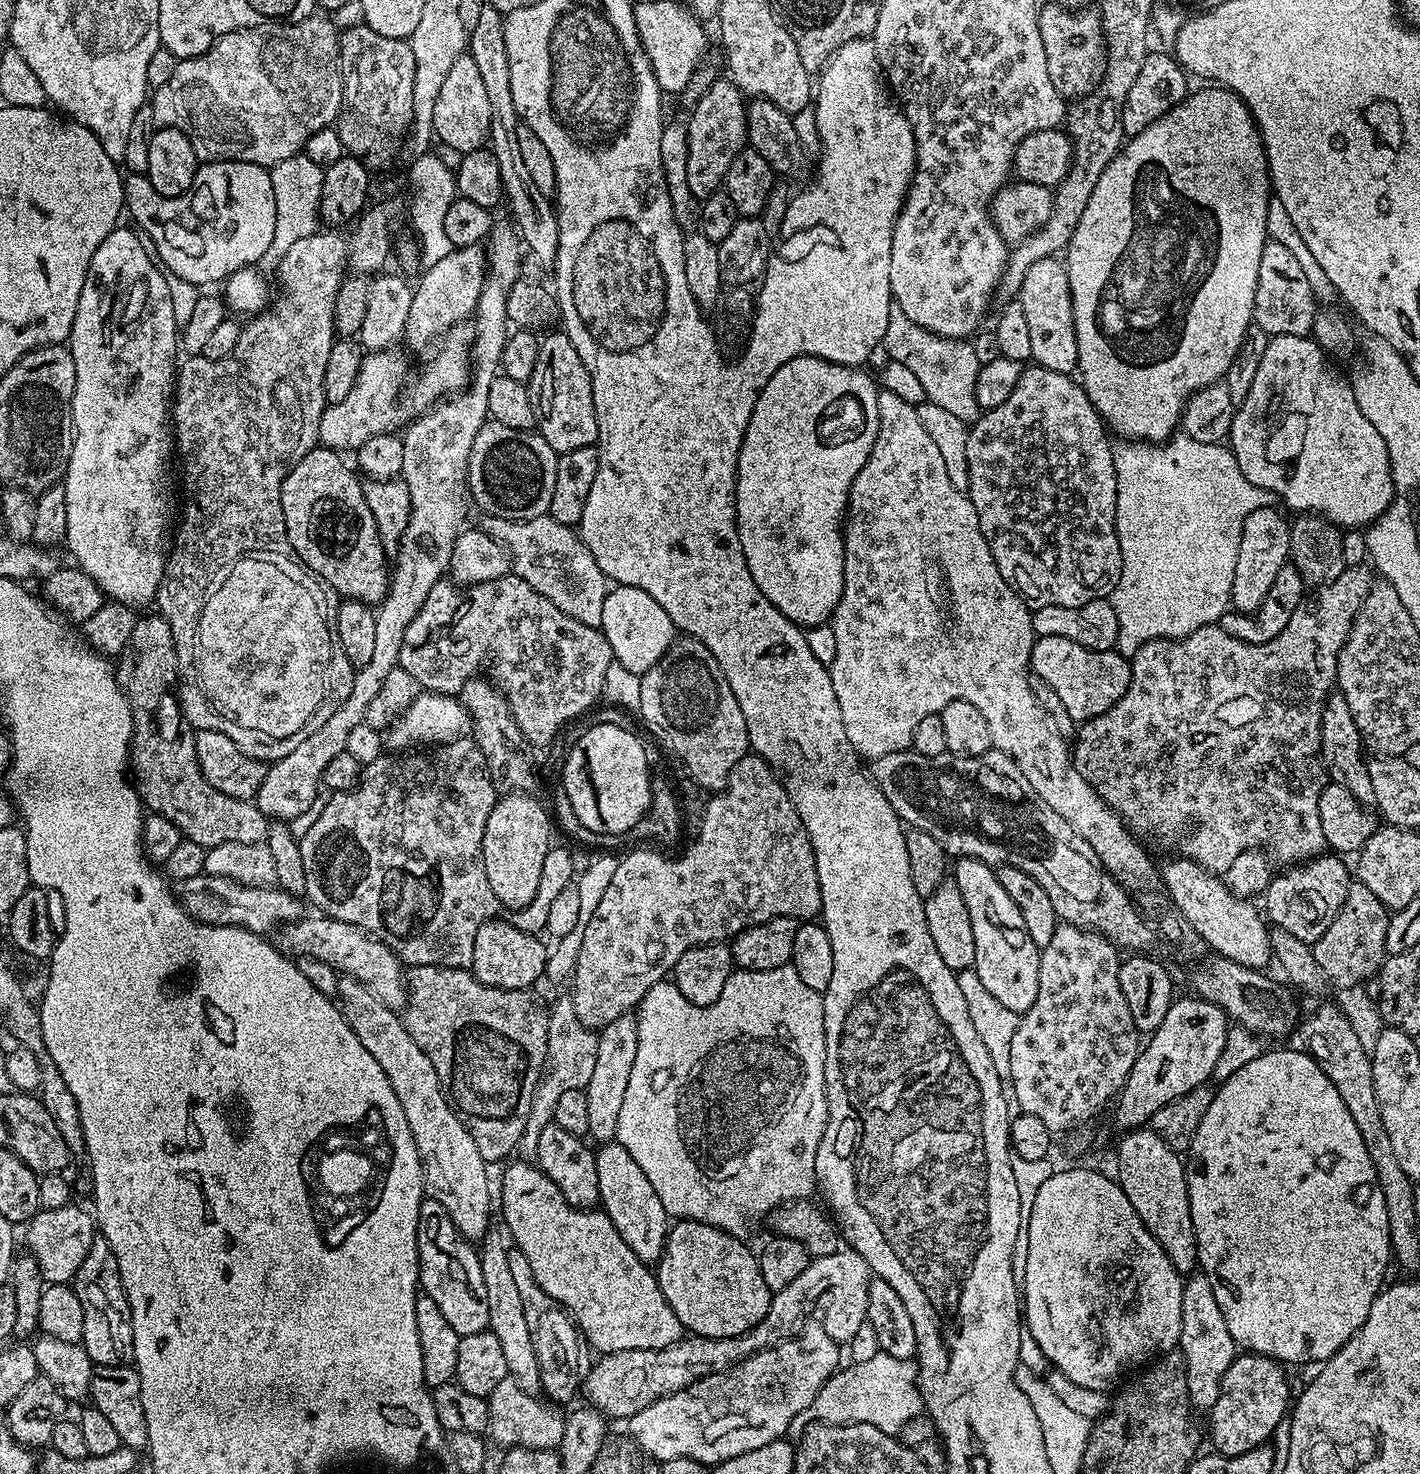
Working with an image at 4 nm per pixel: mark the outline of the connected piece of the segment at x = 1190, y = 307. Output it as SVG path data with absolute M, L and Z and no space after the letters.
M1223 86L1205 88L1208 88L1205 92L1193 91L1185 96L1181 104L1162 114L1162 118L1146 126L1146 130L1131 137L1121 147L1120 153L1108 163L1106 170L1102 170L1098 186L1094 186L1094 194L1090 194L1090 202L1086 202L1086 210L1082 210L1082 218L1078 218L1078 226L1066 249L1068 295L1072 298L1074 330L1078 338L1078 380L1084 385L1084 392L1100 419L1110 425L1115 435L1117 432L1124 436L1120 438L1128 442L1167 441L1177 431L1188 397L1206 386L1223 381L1230 362L1234 362L1234 354L1238 354L1244 336L1253 323L1258 262L1262 262L1262 250L1269 241L1266 230L1270 199L1268 159L1260 132L1242 98Z

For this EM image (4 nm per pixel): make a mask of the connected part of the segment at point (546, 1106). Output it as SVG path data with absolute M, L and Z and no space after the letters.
M564 994L564 997L556 1005L551 1005L548 1013L548 1058L540 1082L536 1085L530 1114L526 1118L526 1130L522 1130L518 1149L521 1157L535 1157L538 1134L542 1134L542 1130L547 1124L553 1123L552 1115L554 1106L558 1106L558 1097L566 1090L584 1089L590 1082L597 1059L597 1033L591 1028L582 1026L582 1022L578 1022L578 1014L574 1014L574 1002L571 995Z

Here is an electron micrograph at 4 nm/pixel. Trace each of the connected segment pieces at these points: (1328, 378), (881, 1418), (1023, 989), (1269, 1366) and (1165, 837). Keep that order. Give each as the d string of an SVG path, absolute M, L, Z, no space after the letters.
M1308 336L1271 337L1266 346L1266 354L1262 358L1262 363L1258 365L1258 375L1255 376L1254 383L1250 385L1250 394L1246 394L1246 398L1239 401L1236 413L1232 415L1232 429L1228 431L1227 443L1245 478L1254 486L1275 494L1282 504L1284 500L1285 509L1293 508L1293 513L1296 514L1319 514L1329 524L1335 524L1341 530L1364 530L1375 524L1381 514L1392 505L1392 497L1396 495L1392 481L1392 467L1386 450L1386 442L1382 442L1382 434L1378 434L1378 430L1374 430L1374 426L1370 426L1370 418L1366 418L1366 414L1362 414L1362 410L1354 398L1354 390L1349 377L1344 377L1331 362L1333 363L1329 353Z
M879 1352L867 1362L851 1363L832 1375L810 1406L792 1420L791 1429L799 1434L815 1423L866 1424L896 1436L910 1418L922 1413L923 1400L916 1362L913 1359L902 1360Z
M969 856L959 857L950 872L951 879L958 886L958 894L962 894L962 902L966 902L966 910L970 910L970 926L974 929L974 971L990 994L1002 1002L1002 1006L1022 1014L1034 1006L1034 998L1038 998L1038 966L1040 950L1034 946L1030 934L1026 934L1026 922L1022 922L1022 914L1018 914L1018 906L1014 906L1010 894L998 883L996 868Z
M1255 1354L1237 1355L1236 1361L1226 1370L1220 1379L1220 1393L1218 1402L1210 1409L1212 1416L1212 1444L1217 1453L1222 1456L1237 1456L1246 1454L1250 1450L1267 1445L1273 1439L1275 1427L1282 1422L1290 1410L1290 1396L1288 1400L1288 1380L1284 1377L1285 1365L1278 1360L1271 1360L1268 1356Z
M1367 563L1345 567L1344 572L1334 578L1334 582L1319 585L1313 591L1316 592L1313 596L1312 593L1305 595L1298 610L1294 610L1286 630L1282 630L1278 638L1270 638L1270 642L1247 644L1226 634L1219 623L1202 626L1194 630L1194 634L1183 636L1181 640L1148 640L1130 658L1132 677L1126 694L1122 694L1122 698L1118 698L1118 702L1114 702L1110 710L1079 725L1070 748L1078 774L1082 774L1086 782L1090 782L1090 786L1120 816L1133 836L1153 836L1162 847L1169 848L1172 854L1185 860L1193 860L1207 872L1223 874L1233 864L1234 858L1238 858L1238 854L1251 848L1267 850L1277 861L1280 859L1284 866L1312 860L1321 855L1326 848L1322 822L1318 819L1318 798L1326 783L1326 769L1320 759L1322 710L1337 687L1338 654L1350 634L1356 611L1362 606L1366 594L1370 594L1373 583L1374 572Z

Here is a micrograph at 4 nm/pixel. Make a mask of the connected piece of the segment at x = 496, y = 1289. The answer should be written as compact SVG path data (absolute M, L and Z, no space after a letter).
M488 1238L479 1245L482 1282L486 1282L486 1306L490 1310L487 1331L498 1338L506 1357L508 1375L522 1390L536 1394L541 1391L538 1354L534 1354L534 1342L530 1342L530 1326L526 1326L526 1314L522 1310L522 1298L510 1271L509 1249L498 1241Z

